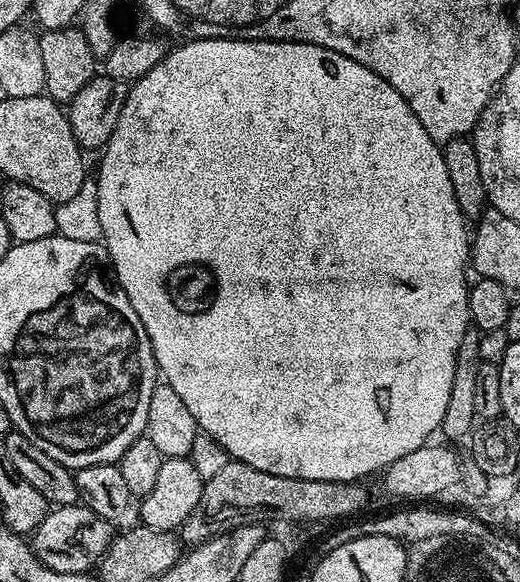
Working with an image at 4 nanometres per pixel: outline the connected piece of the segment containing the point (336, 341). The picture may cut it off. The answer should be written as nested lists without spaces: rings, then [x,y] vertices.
[[[192,39],[182,41],[178,48],[167,50],[166,56],[153,67],[144,77],[133,80],[130,92],[118,111],[118,120],[113,120],[110,127],[110,139],[101,152],[102,160],[98,163],[96,180],[99,187],[99,215],[101,242],[110,254],[110,266],[117,286],[128,297],[132,309],[136,309],[136,317],[144,325],[154,350],[154,359],[158,362],[161,378],[169,383],[176,393],[180,393],[180,401],[188,405],[192,417],[205,434],[211,435],[219,443],[231,460],[248,465],[252,469],[260,469],[264,473],[272,473],[280,477],[296,477],[308,481],[336,481],[337,483],[352,483],[361,480],[361,475],[370,475],[373,471],[381,472],[390,463],[405,454],[412,453],[417,447],[423,446],[442,425],[444,409],[448,409],[448,397],[452,393],[452,377],[454,376],[454,360],[458,358],[458,348],[467,338],[466,327],[471,326],[470,310],[468,309],[468,256],[472,251],[469,238],[462,239],[462,229],[454,223],[462,219],[462,211],[458,208],[458,199],[454,196],[454,183],[450,180],[450,167],[442,156],[443,148],[435,143],[432,137],[420,125],[416,113],[396,93],[384,77],[372,73],[367,67],[362,70],[362,127],[346,127],[346,135],[338,135],[336,145],[336,125],[318,155],[318,159],[308,159],[308,105],[306,99],[298,101],[298,51],[274,51],[282,44],[280,39]]]

